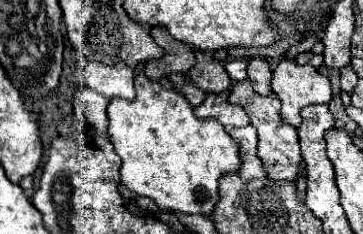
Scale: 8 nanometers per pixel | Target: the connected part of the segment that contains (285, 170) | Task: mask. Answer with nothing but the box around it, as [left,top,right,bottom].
[229,81,303,181]

